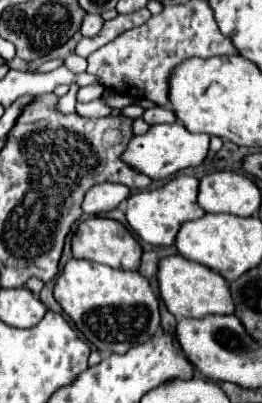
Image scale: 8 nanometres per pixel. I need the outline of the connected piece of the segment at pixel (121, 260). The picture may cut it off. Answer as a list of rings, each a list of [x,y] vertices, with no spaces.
[[[98,216],[98,218],[88,218],[78,226],[78,232],[72,238],[72,254],[74,254],[74,258],[92,260],[92,262],[106,264],[112,268],[138,270],[142,248],[138,244],[138,240],[120,222]]]

